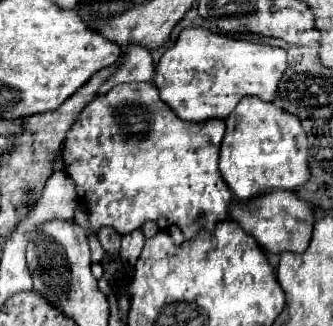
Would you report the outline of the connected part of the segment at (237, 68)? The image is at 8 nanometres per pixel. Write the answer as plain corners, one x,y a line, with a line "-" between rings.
184,28
174,46
160,56
152,82
178,118
202,122
208,118
224,120
236,108
238,98
246,94
272,100
284,70
286,52
278,46
228,38
206,28

